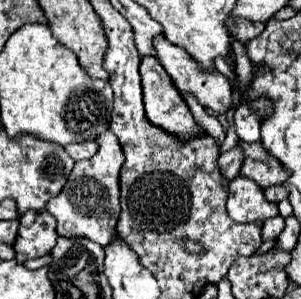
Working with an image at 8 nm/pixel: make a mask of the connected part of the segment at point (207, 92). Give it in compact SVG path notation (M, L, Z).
M159 36L157 38L157 58L159 62L163 64L163 68L167 70L167 74L173 78L175 86L183 92L183 94L191 94L195 96L195 100L205 108L205 110L211 110L213 114L225 114L231 106L233 106L233 96L231 96L231 84L225 76L221 76L217 70L205 70L205 68L199 68L197 62L193 62L193 58L185 52L185 48L181 46L175 46L175 44L169 44L167 38Z

